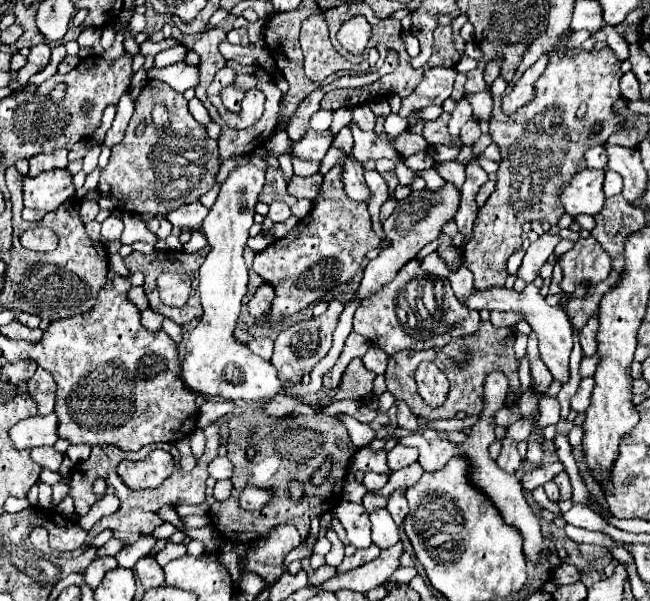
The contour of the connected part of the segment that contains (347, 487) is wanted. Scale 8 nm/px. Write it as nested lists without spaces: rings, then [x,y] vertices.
[[[348,473],[345,476],[343,490],[342,490],[343,499],[348,500],[350,502],[361,503],[366,493],[367,490],[363,485],[363,483],[358,482],[354,478],[353,474]]]

